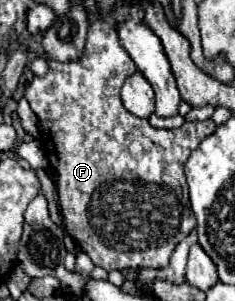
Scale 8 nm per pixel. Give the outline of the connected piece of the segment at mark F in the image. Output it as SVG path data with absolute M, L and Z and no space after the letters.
M95 20L89 24L87 46L77 62L61 64L51 58L47 58L47 62L49 72L31 80L25 88L25 98L39 118L47 158L51 158L51 152L55 154L57 202L67 234L89 254L95 266L107 272L123 268L165 268L175 246L195 228L183 166L199 142L215 132L215 122L185 122L175 130L159 130L147 120L127 112L119 92L127 76L137 72L137 66L119 44L119 36L111 22Z

